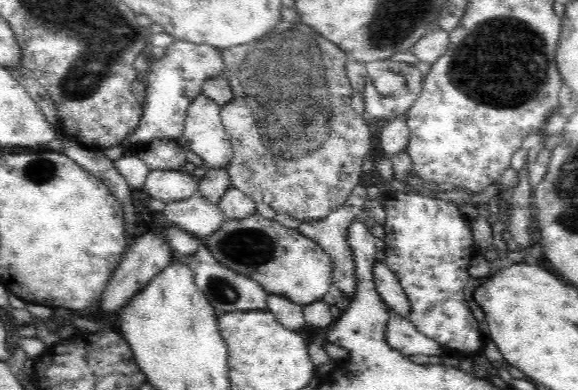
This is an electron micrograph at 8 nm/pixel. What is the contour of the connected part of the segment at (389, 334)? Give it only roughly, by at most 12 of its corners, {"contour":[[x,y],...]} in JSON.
{"contour":[[391,313],[385,341],[403,356],[437,356],[443,348]]}

